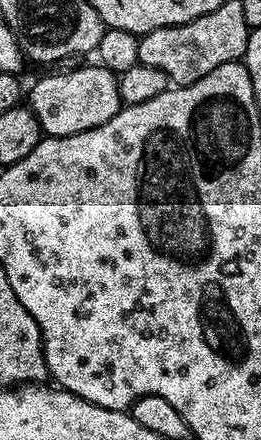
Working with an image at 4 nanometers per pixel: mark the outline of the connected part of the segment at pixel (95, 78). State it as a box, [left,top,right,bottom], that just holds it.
[28,66,123,136]

